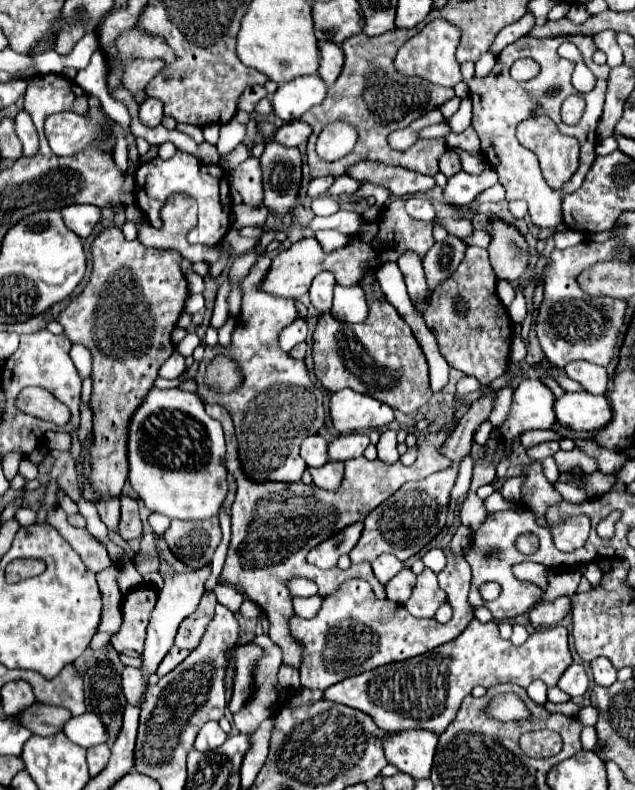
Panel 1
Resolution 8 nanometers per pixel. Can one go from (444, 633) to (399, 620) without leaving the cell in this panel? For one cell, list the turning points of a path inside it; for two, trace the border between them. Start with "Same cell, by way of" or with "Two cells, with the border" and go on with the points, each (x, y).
Same cell, by way of (431, 640)

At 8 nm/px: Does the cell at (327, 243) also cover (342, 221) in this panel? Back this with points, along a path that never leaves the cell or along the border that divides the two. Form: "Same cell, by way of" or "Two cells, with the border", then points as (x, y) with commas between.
Two cells, with the border (313, 233), (319, 230), (336, 230), (350, 237)

